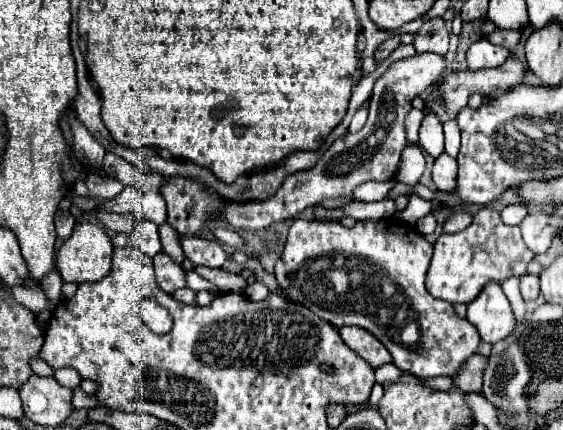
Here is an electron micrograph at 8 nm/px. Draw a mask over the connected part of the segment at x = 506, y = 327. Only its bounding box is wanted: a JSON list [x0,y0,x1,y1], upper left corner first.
[466,283,514,343]

